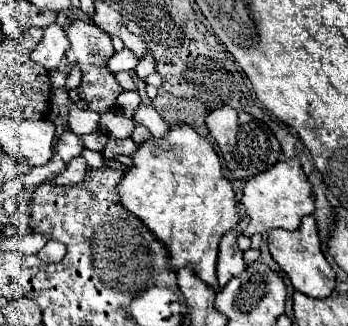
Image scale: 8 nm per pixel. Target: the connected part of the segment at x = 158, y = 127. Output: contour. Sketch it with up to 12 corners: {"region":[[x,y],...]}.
{"region":[[141,103],[133,121],[155,139],[165,139],[169,127],[151,105]]}

